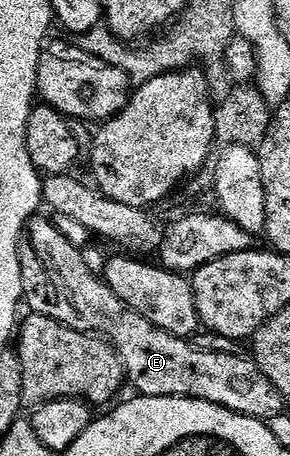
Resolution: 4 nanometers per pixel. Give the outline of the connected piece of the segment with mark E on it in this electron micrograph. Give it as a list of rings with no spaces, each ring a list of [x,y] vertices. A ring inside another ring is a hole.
[[[43,214],[28,219],[26,239],[20,246],[23,299],[31,311],[56,319],[70,330],[99,334],[114,349],[119,367],[124,367],[128,380],[144,398],[191,398],[218,404],[220,382],[226,382],[226,372],[232,378],[246,376],[248,358],[240,354],[208,352],[203,356],[187,339],[171,336],[156,328],[146,318],[125,308],[123,302],[108,289],[99,275],[84,264],[83,251],[71,244]]]

